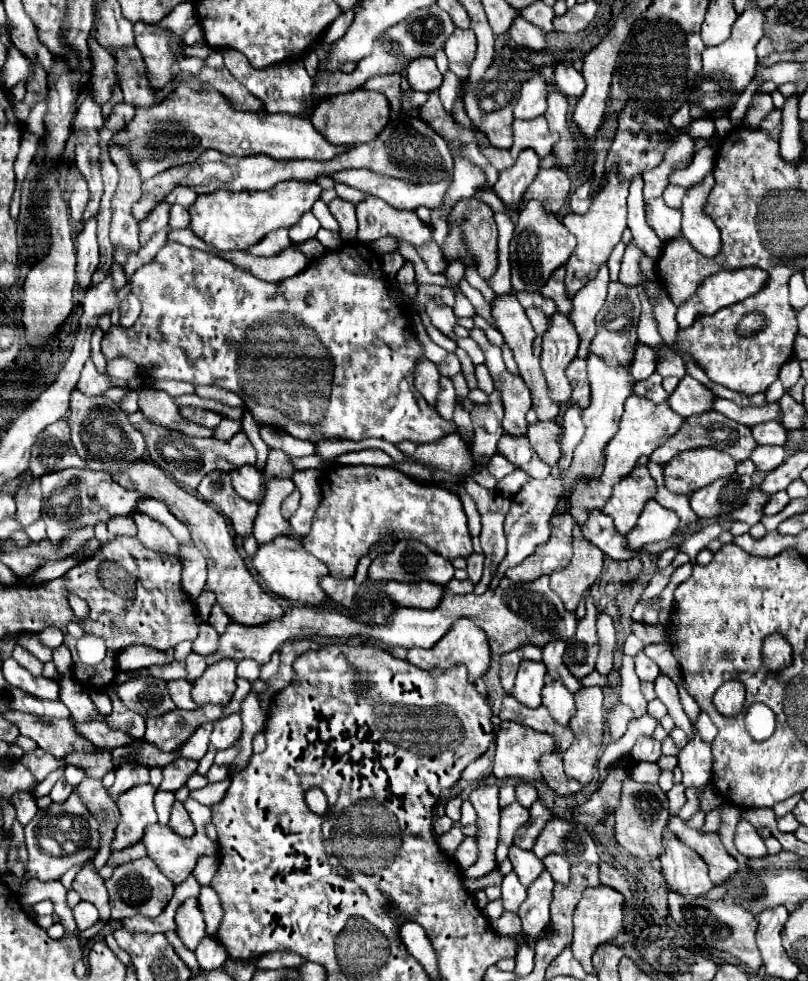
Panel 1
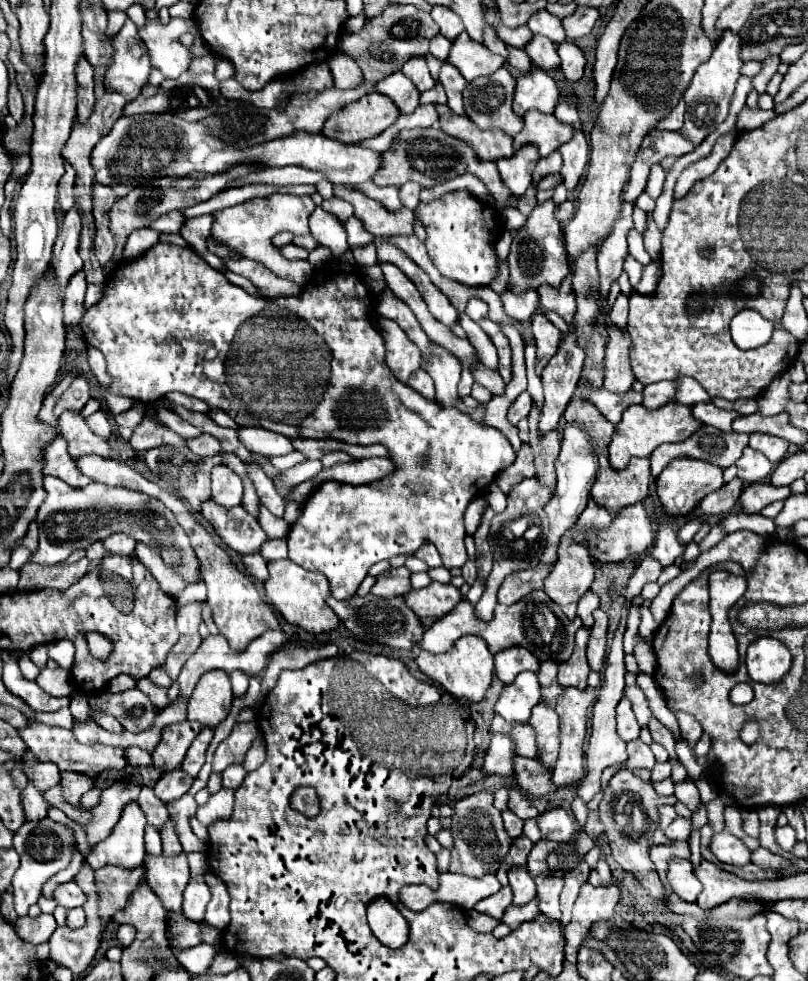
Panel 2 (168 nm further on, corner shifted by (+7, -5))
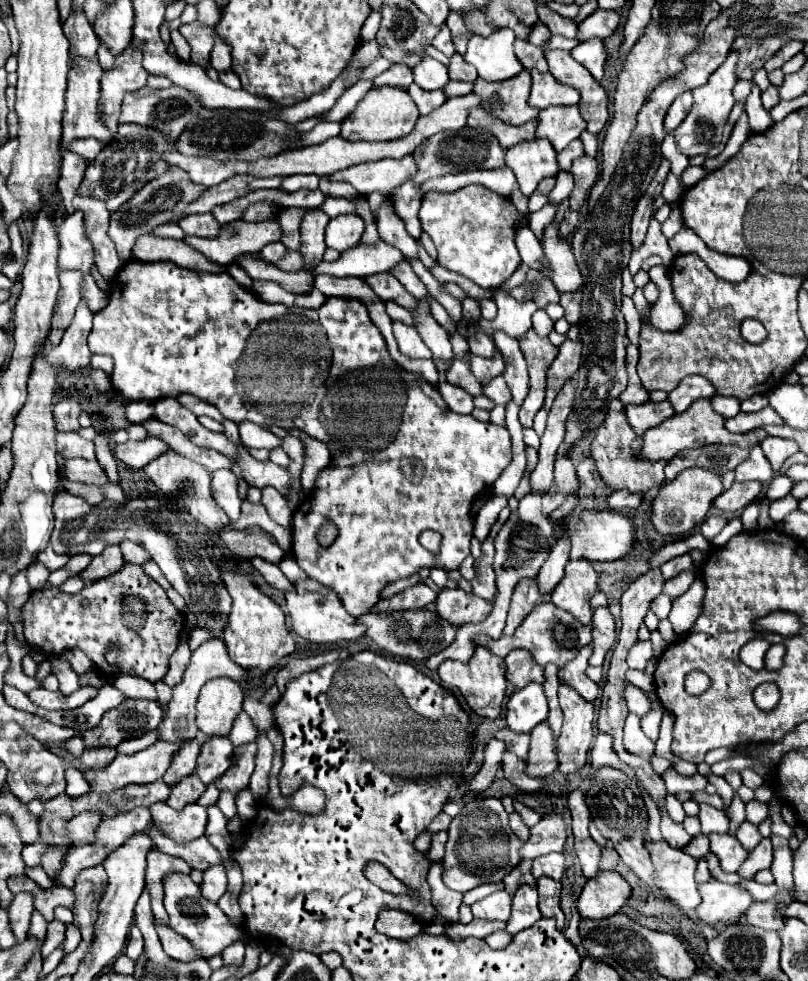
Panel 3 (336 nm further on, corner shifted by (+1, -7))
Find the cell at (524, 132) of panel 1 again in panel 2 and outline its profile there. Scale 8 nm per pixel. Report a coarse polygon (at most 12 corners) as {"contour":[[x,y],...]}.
{"contour":[[529,110],[515,150],[537,144],[541,156],[573,138],[573,126]]}

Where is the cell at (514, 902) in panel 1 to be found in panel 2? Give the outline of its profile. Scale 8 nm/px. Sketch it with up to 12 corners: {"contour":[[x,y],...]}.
{"contour":[[503,886],[497,894],[473,906],[481,914],[501,918],[511,904],[513,892]]}

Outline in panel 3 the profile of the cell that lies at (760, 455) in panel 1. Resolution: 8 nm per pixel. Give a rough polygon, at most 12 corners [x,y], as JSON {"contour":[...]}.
{"contour":[[761,446],[735,468],[735,480],[769,482],[775,476]]}

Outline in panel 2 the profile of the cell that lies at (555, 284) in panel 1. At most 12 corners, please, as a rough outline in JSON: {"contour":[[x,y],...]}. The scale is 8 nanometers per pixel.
{"contour":[[571,276],[561,288],[545,284],[537,292],[543,308],[557,312],[567,324],[575,316]]}

